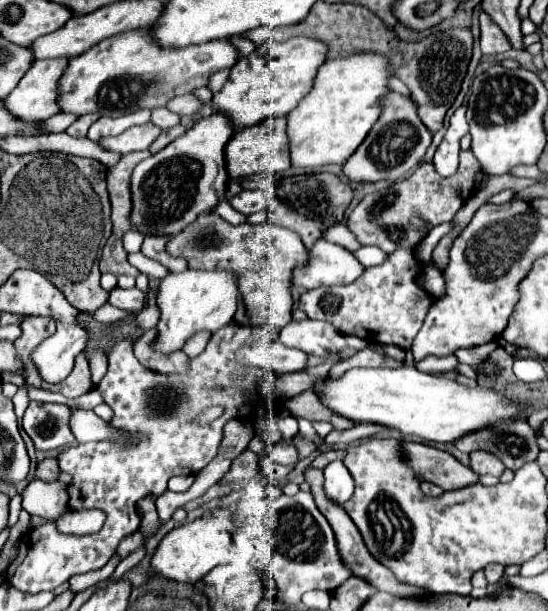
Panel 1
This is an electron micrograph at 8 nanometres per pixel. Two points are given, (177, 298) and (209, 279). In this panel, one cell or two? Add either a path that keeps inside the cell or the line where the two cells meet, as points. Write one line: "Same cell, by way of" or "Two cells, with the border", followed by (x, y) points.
Same cell, by way of (196, 295)

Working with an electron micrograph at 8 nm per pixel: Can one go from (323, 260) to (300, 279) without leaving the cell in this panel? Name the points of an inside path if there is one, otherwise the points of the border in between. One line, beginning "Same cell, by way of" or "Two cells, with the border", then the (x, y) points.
Same cell, by way of (315, 277)

